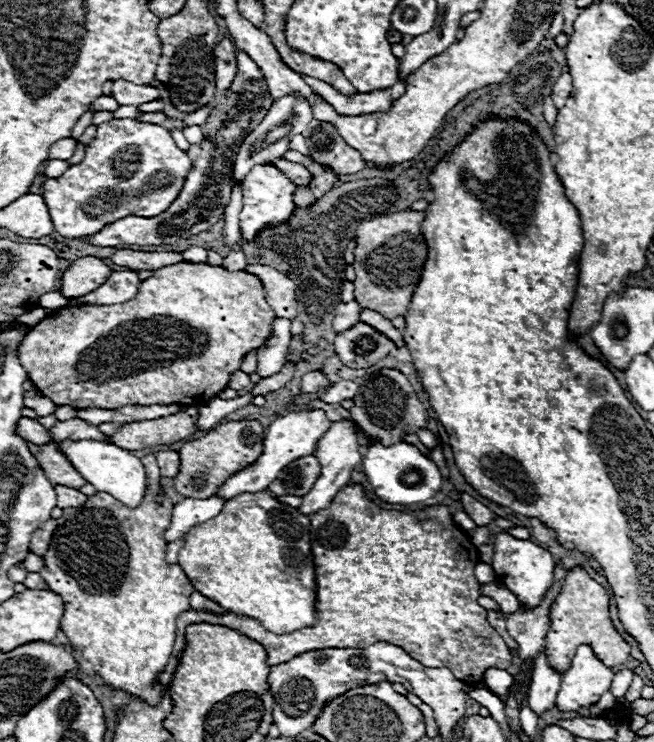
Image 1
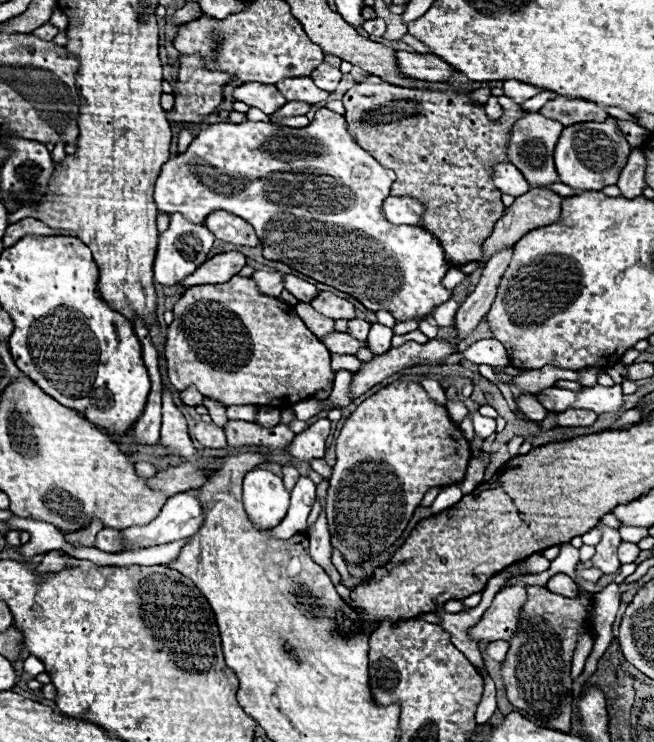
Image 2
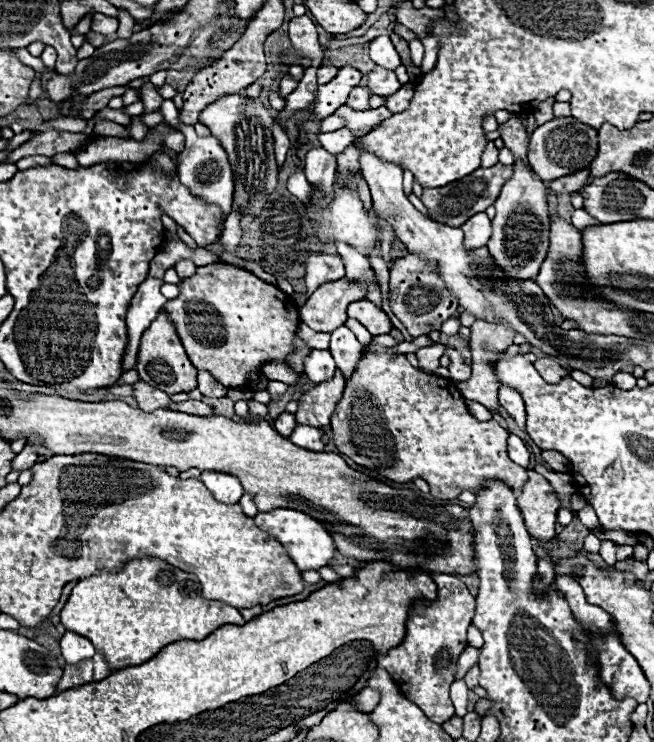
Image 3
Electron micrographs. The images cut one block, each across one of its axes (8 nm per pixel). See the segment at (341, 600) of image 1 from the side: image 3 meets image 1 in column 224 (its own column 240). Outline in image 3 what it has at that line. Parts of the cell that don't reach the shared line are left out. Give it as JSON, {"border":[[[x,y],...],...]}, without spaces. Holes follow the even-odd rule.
{"border":[[[130,558],[124,564],[124,570],[118,572],[96,570],[96,574],[92,574],[90,578],[80,580],[60,612],[60,622],[66,626],[68,632],[76,632],[84,638],[90,638],[96,650],[100,650],[106,656],[108,664],[114,670],[120,670],[148,662],[148,658],[154,658],[164,646],[172,642],[204,640],[208,634],[212,634],[216,628],[224,624],[242,626],[246,620],[240,616],[236,608],[224,602],[202,598],[200,584],[194,574],[168,566],[168,562],[160,558]]]}

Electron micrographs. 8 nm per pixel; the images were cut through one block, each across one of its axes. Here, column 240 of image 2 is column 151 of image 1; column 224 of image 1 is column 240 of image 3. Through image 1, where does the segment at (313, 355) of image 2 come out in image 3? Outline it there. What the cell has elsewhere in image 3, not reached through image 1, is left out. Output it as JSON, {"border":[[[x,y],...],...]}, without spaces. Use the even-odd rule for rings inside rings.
{"border":[[[208,264],[198,266],[196,274],[180,282],[180,294],[166,302],[164,312],[176,326],[176,334],[182,346],[198,370],[208,370],[226,388],[246,388],[250,374],[260,374],[264,360],[286,360],[292,348],[292,338],[300,324],[298,310],[288,294],[272,284],[266,284],[248,270],[236,268],[232,264]]]}

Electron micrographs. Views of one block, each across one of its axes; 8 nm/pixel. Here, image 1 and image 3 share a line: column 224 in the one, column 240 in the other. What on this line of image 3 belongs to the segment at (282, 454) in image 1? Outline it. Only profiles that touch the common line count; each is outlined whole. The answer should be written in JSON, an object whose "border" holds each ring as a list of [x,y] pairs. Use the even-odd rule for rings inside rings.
{"border":[[[206,470],[206,472],[202,472],[200,480],[214,494],[214,498],[218,502],[224,502],[224,504],[236,504],[244,494],[244,488],[242,488],[240,480],[236,476],[232,476],[232,474]]]}

